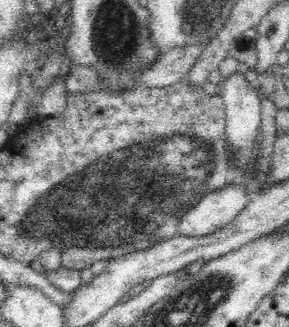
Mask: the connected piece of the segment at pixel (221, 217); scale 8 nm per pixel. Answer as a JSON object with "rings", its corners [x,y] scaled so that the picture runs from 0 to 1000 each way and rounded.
{"rings":[[[837,560],[723,587],[623,667],[616,716],[730,716],[792,685],[834,642],[855,636],[865,612]]]}

